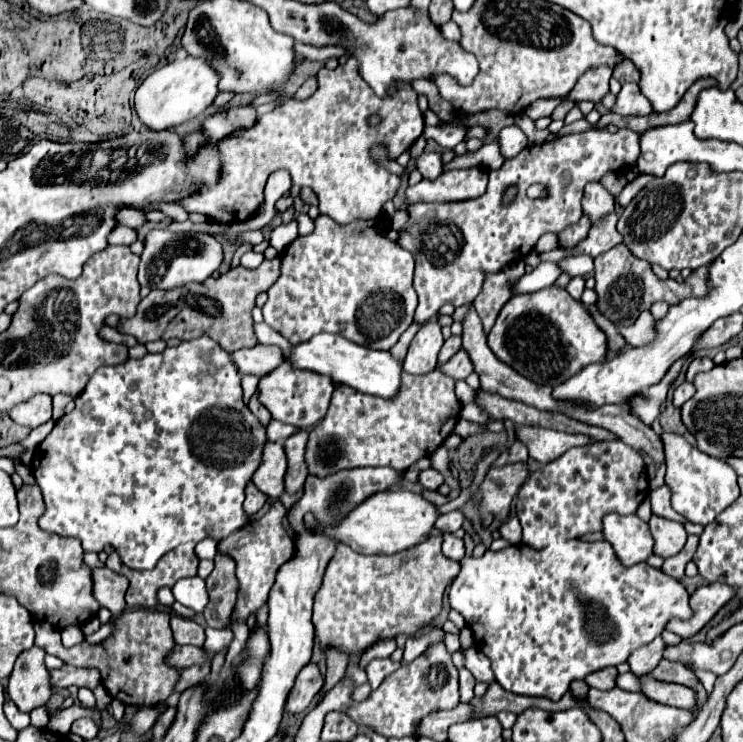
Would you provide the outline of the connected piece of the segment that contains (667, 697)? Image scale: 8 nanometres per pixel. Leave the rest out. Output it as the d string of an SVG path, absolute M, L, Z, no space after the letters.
M643 675L643 689L641 689L649 699L657 703L667 703L671 707L681 707L681 709L695 709L697 707L697 691L685 685L677 683L667 683L667 681L657 681L651 675Z

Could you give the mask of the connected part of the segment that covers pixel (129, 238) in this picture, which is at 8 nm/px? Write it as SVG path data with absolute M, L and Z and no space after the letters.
M117 225L109 235L111 245L131 245L135 241L137 241L137 231L125 225Z

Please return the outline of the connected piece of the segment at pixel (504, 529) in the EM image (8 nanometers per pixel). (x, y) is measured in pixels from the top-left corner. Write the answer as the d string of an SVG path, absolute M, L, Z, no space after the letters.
M509 517L507 521L501 523L499 533L503 539L507 539L509 543L521 543L521 525L517 517Z

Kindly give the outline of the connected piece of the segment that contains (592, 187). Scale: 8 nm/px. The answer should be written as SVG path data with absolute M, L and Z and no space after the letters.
M589 183L585 187L585 195L583 195L583 213L589 217L591 225L595 225L597 221L601 221L603 217L607 217L609 213L615 211L615 199L609 191L605 191L601 187L601 183Z

